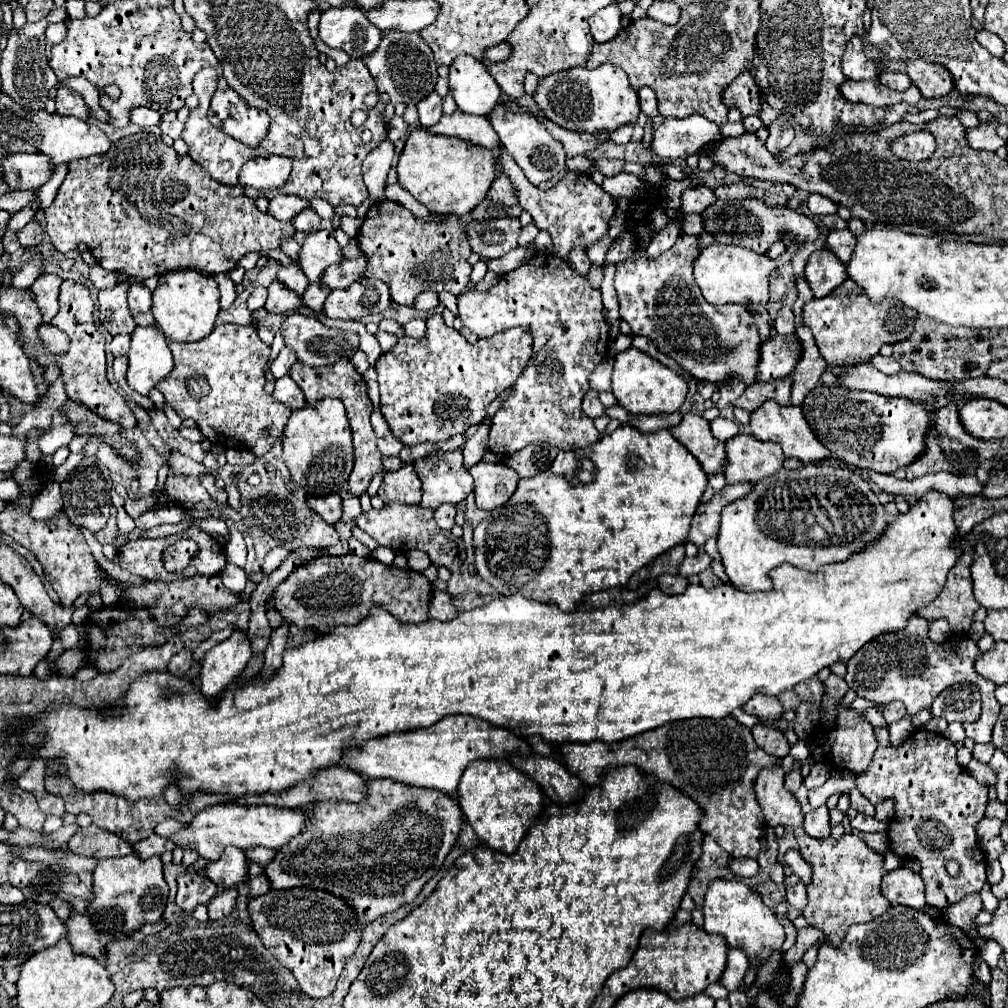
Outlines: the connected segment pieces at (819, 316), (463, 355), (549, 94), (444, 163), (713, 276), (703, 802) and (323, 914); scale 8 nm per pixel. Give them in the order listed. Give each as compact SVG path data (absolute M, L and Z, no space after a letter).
M852 280L842 282L834 292L824 298L814 298L804 304L802 320L812 330L820 356L836 366L848 362L870 362L874 354L882 348L882 344L894 344L898 340L908 338L914 332L916 312L904 308L900 300L882 300L880 304L868 300Z
M432 314L432 316L426 318L426 334L424 334L422 338L402 336L402 338L398 340L398 344L396 344L390 352L384 352L384 354L378 358L378 362L376 362L376 372L378 372L378 386L380 386L380 410L382 410L384 418L386 418L386 422L388 422L388 426L390 426L392 434L394 434L398 440L402 440L402 444L414 446L414 444L418 444L418 442L444 442L444 440L448 440L448 438L452 438L452 436L456 436L456 434L464 434L470 426L478 426L478 424L484 420L486 408L490 406L490 402L492 402L502 390L506 390L508 386L512 386L512 384L516 382L518 374L522 372L522 368L526 366L526 362L530 360L530 356L532 356L532 336L530 336L526 330L522 330L522 328L502 330L502 332L496 332L494 336L480 338L476 344L470 344L460 332L456 332L456 330L450 328L450 326L446 326L446 324L444 324L444 318L442 318L440 314Z
M600 64L600 68L568 68L538 80L534 92L538 110L558 126L574 132L614 132L616 128L636 122L640 106L636 90L630 86L626 72L614 64Z
M418 126L406 138L404 150L398 160L398 184L408 190L418 202L422 202L430 212L466 216L490 188L496 178L492 164L492 152L470 144L460 138L430 134L424 126Z
M792 242L787 250L778 258L772 260L764 254L756 254L750 248L740 246L720 246L712 244L700 252L700 256L694 260L694 280L702 290L702 296L710 304L766 304L768 300L768 276L774 268L790 262L797 251L797 244Z
M692 718L692 720L678 720L672 724L664 724L652 732L642 732L640 736L620 740L616 744L606 742L590 742L590 744L564 744L560 746L562 760L570 772L580 776L584 784L600 784L604 778L606 768L618 768L632 764L636 766L644 776L660 778L662 782L674 786L676 790L684 792L692 800L700 804L702 820L698 824L698 830L702 834L710 834L728 854L734 858L756 858L760 854L760 836L766 828L766 820L762 814L762 808L754 796L754 782L758 772L764 768L780 768L782 758L768 756L764 750L760 750L750 734L750 728L736 722L736 718L720 718L720 720L708 720L708 718Z
M288 888L270 890L268 894L254 896L248 904L252 926L262 944L294 972L300 988L310 998L326 998L332 994L344 964L354 956L362 926L350 904L326 890L314 888Z

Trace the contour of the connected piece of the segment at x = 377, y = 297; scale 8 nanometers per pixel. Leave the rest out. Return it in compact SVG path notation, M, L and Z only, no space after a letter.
M362 278L344 290L332 290L324 302L328 318L362 320L368 314L386 310L390 304L388 286L382 280Z

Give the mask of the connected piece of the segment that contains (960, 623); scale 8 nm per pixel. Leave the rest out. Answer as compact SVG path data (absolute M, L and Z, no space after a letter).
M960 540L960 548L964 548L964 556L960 556L960 560L956 560L956 564L952 566L952 572L948 572L944 592L940 592L940 596L936 596L932 604L920 608L918 612L926 620L946 618L952 632L968 632L972 614L980 608L972 592L972 546L968 540Z

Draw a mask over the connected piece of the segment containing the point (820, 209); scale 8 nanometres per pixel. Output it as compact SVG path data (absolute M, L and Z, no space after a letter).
M812 194L808 198L808 208L814 216L828 216L828 214L834 214L838 210L838 206L830 198L824 198L820 194Z

